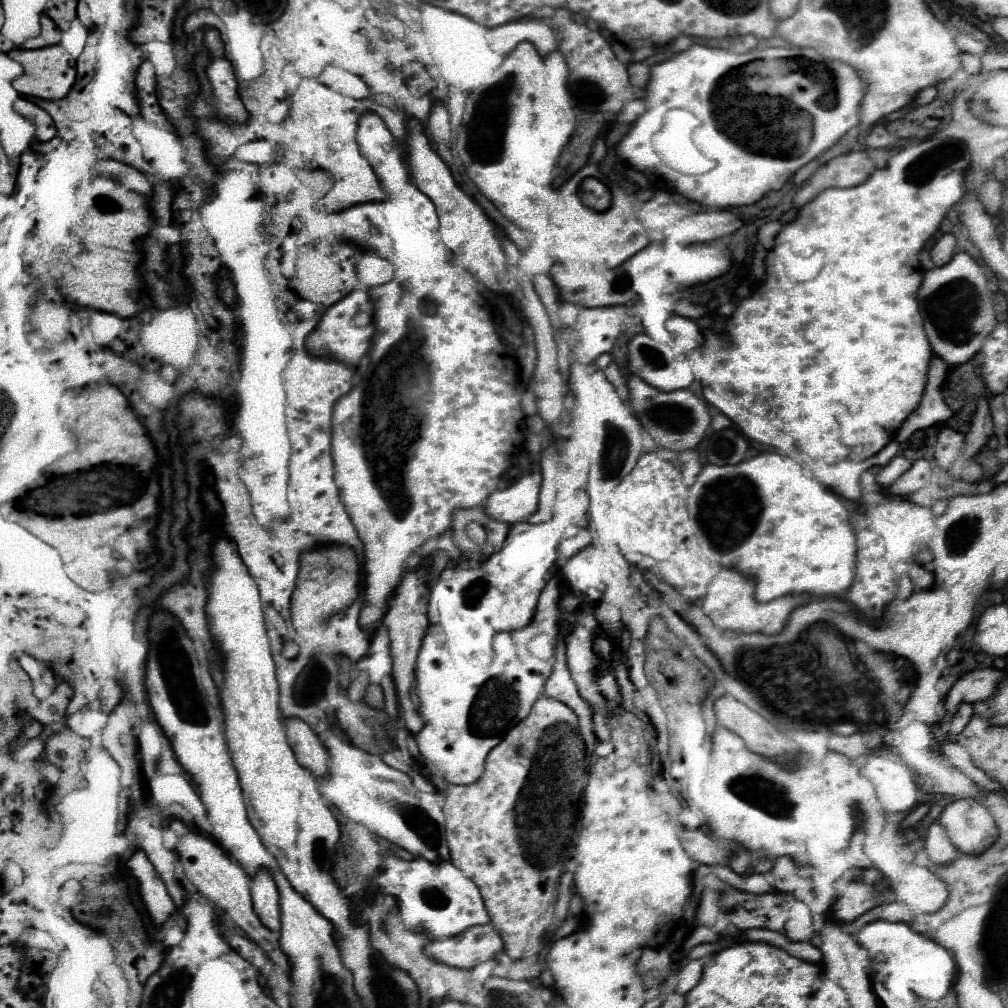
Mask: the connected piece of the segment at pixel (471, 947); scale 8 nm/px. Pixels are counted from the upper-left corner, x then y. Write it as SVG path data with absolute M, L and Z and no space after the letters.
M485 924L469 928L459 936L431 940L425 950L431 958L439 962L469 970L475 968L479 962L497 958L505 950L505 946L493 924Z

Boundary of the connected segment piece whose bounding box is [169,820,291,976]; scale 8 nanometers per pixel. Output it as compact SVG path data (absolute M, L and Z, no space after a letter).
M173 820L169 824L169 828L179 836L179 842L175 846L177 854L179 854L179 862L183 866L183 872L187 876L187 880L197 888L197 892L201 896L205 896L207 900L211 900L215 906L219 906L237 928L241 928L253 942L257 942L265 954L269 956L269 960L283 970L283 974L291 974L291 964L289 958L285 956L285 952L279 946L279 934L271 932L267 926L261 924L261 920L257 918L253 904L251 904L251 894L249 894L249 876L245 874L245 870L231 858L225 856L225 852L221 850L219 844L215 844L211 838L207 838L205 834L197 832L195 828L185 826L179 820Z

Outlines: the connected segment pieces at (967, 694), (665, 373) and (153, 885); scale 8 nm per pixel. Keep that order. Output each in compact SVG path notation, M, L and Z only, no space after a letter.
M985 668L985 670L973 670L969 674L965 674L961 680L955 682L955 686L949 690L947 698L945 698L945 720L943 724L949 724L951 716L957 712L959 704L963 702L979 702L979 700L987 700L989 696L995 694L997 682L1003 678L1001 670L995 668Z
M645 332L633 336L627 348L629 370L661 392L689 388L695 380L693 370L685 358L675 356L669 344L657 342Z
M141 850L131 856L131 864L137 864L137 868L139 868L139 872L131 870L131 874L139 880L143 902L145 902L153 922L159 926L175 912L175 904L171 902L163 880L159 878L159 874L155 872L155 868L151 866L151 862L147 860L147 856Z

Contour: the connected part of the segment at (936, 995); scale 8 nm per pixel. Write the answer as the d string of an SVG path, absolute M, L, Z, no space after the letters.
M871 922L857 934L857 940L863 944L863 948L867 948L873 966L879 972L887 972L887 978L891 976L893 964L903 964L903 960L907 960L907 996L911 992L921 1000L941 1000L953 988L957 964L951 952L929 936L911 930L911 926L905 922Z

